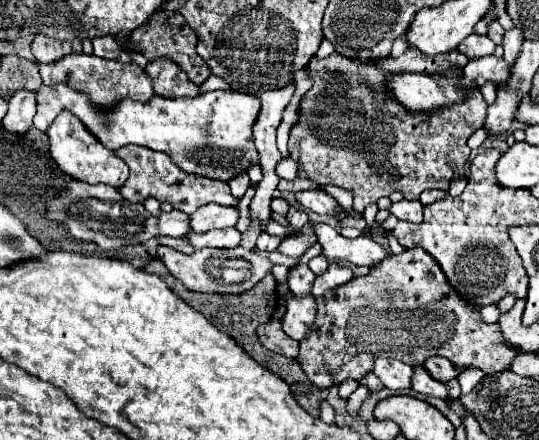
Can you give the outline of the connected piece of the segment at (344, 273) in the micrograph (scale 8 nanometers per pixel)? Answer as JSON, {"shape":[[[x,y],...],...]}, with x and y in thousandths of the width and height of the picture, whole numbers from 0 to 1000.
{"shape":[[[631,600],[612,605],[597,627],[590,627],[590,632],[583,636],[579,673],[590,677],[590,673],[597,673],[597,664],[609,664],[609,659],[616,659],[616,655],[627,655],[631,645],[642,645],[642,641],[649,641],[653,632],[657,632],[657,623],[653,623],[649,609],[631,605]]]}

